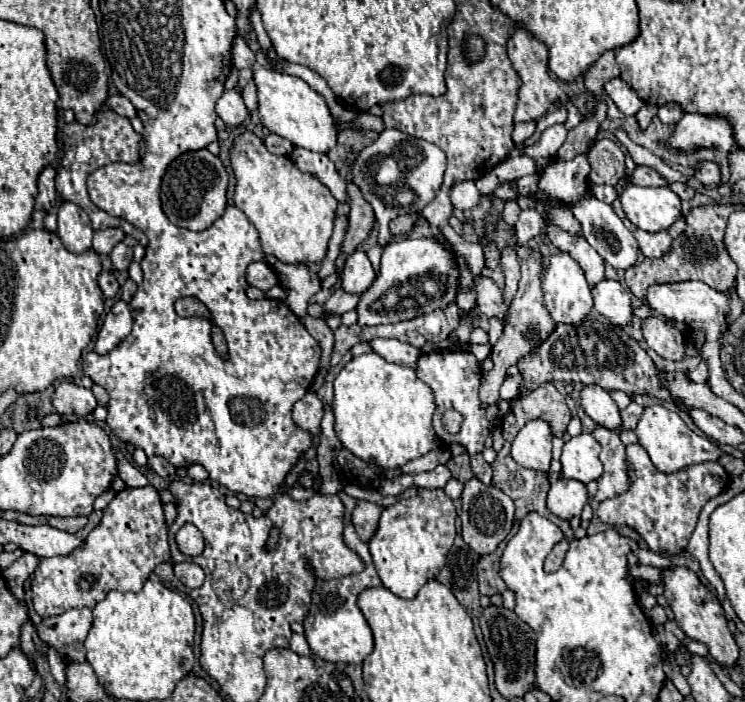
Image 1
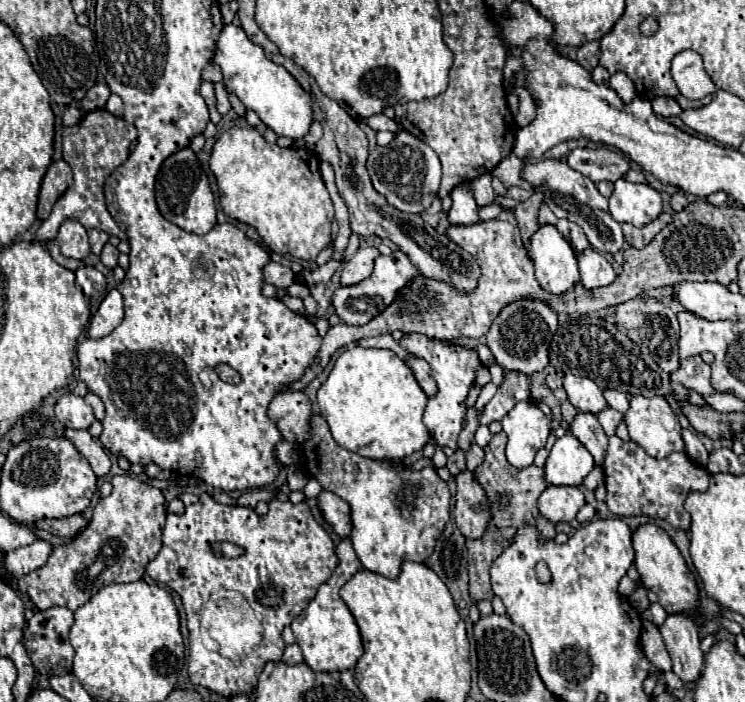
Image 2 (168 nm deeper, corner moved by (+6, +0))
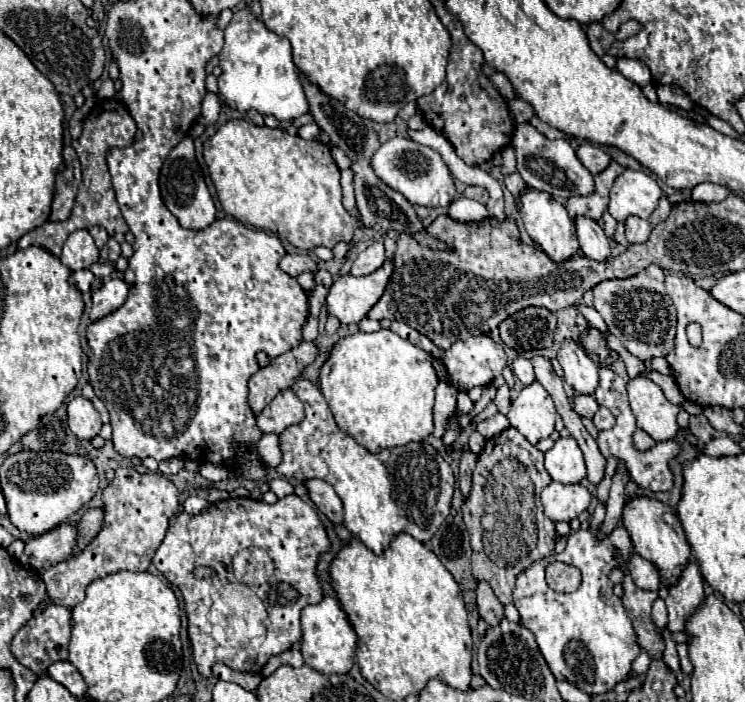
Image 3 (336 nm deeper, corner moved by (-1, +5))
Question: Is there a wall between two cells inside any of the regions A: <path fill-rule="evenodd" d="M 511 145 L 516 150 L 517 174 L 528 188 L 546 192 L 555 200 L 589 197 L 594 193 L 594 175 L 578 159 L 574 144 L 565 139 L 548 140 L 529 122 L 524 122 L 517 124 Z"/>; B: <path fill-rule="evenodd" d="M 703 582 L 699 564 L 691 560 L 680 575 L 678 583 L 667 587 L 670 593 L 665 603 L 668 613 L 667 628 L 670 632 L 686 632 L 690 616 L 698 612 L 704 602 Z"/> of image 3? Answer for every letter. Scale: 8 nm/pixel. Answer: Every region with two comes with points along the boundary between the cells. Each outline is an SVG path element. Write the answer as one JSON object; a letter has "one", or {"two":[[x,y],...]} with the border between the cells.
{"A":"one","B":"one"}

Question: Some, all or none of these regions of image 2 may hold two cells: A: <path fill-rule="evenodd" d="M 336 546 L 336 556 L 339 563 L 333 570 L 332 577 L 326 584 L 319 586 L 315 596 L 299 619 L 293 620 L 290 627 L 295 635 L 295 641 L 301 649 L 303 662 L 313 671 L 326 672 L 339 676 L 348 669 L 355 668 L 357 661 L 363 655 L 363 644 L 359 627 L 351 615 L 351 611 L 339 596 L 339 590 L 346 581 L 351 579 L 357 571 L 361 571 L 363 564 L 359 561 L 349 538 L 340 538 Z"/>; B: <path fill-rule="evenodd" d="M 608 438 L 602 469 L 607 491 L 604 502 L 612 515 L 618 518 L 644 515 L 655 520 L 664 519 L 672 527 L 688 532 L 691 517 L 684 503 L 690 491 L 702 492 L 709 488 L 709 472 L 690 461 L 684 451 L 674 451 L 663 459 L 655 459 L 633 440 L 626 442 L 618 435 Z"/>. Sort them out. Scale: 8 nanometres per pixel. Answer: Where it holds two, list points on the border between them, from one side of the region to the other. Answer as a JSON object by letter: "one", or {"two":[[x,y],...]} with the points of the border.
{"A":"one","B":"one"}

